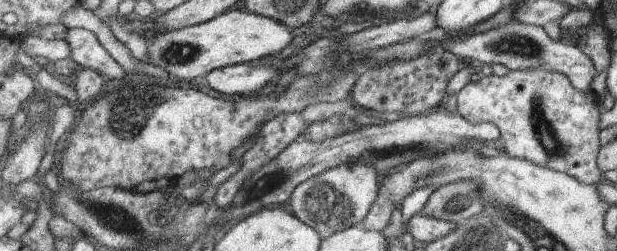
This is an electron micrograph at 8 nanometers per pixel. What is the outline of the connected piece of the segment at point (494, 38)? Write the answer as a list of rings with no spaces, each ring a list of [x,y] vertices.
[[[509,22],[504,24],[504,26],[490,28],[490,30],[482,32],[482,34],[478,33],[474,34],[474,36],[468,36],[466,40],[460,40],[460,42],[454,42],[454,44],[446,44],[443,38],[439,39],[441,35],[442,30],[436,29],[412,39],[438,39],[438,44],[442,49],[452,52],[456,57],[463,57],[466,60],[476,60],[491,65],[502,64],[510,71],[534,70],[534,68],[536,70],[552,70],[562,74],[562,76],[566,76],[570,86],[575,90],[580,90],[580,92],[588,92],[592,79],[597,75],[594,64],[590,62],[590,58],[582,50],[578,50],[575,45],[569,43],[563,44],[559,40],[550,40],[540,25]]]

